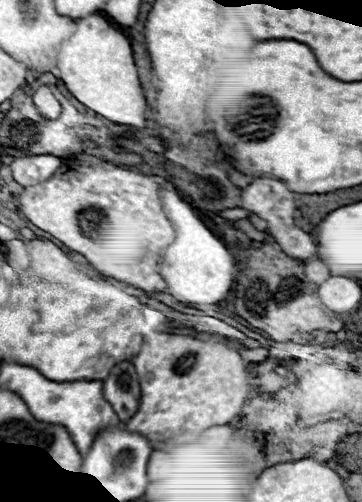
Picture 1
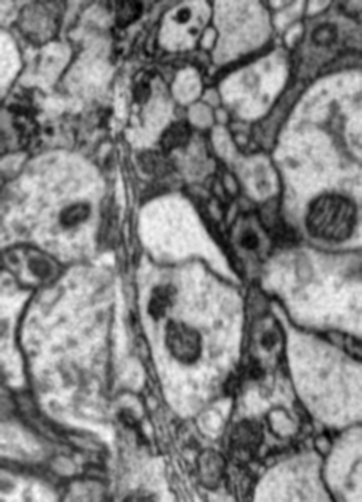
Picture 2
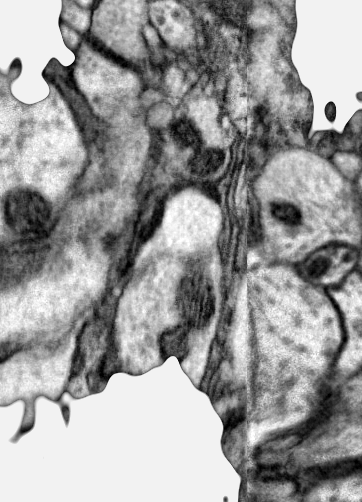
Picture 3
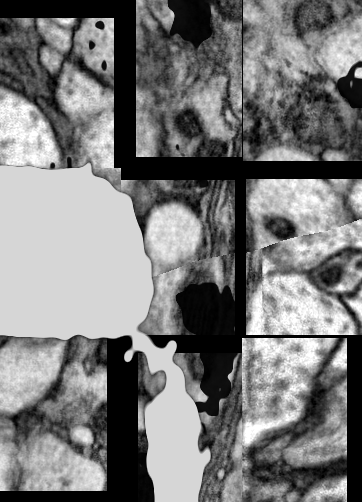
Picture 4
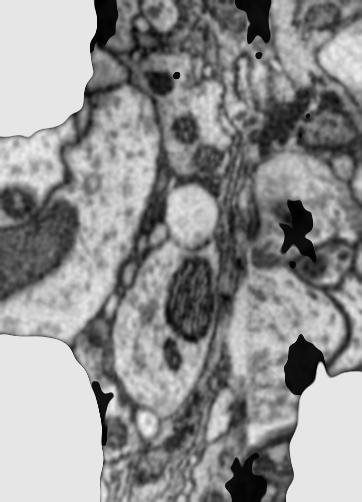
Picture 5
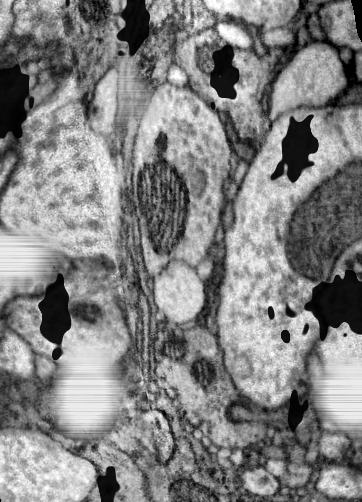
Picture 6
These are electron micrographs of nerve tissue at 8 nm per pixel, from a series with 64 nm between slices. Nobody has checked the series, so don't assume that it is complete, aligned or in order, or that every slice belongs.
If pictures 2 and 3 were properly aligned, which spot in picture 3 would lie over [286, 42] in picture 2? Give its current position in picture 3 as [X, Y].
[75, 42]

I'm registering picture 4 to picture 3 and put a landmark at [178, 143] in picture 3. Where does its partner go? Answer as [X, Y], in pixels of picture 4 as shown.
[181, 136]

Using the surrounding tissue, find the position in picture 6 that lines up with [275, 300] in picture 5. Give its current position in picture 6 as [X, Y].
[79, 224]

